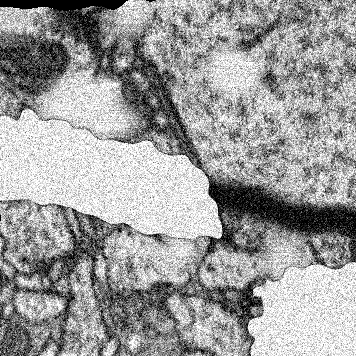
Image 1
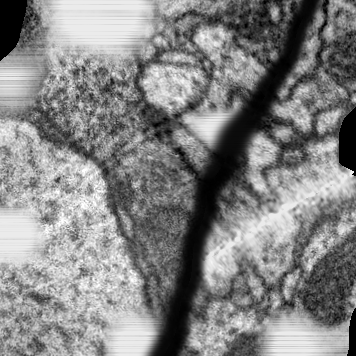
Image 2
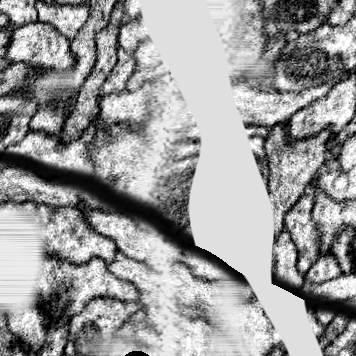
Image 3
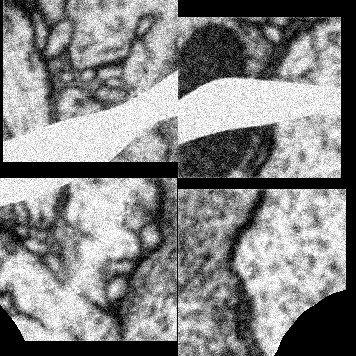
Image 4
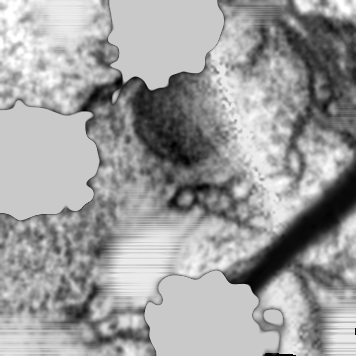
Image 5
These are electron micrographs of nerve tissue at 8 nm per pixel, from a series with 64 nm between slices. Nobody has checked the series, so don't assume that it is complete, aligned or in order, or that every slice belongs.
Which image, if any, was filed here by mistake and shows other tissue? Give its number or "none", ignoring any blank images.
3

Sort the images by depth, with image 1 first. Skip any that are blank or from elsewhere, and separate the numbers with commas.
1, 2, 4, 5

